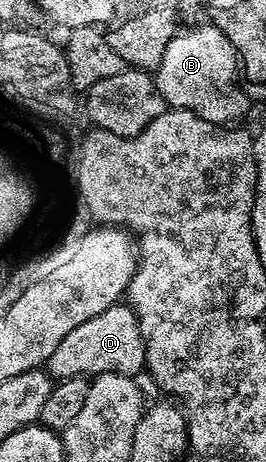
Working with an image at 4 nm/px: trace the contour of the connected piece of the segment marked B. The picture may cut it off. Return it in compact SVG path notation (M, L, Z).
M201 23L196 27L186 28L178 33L171 43L167 43L167 51L163 51L161 66L155 71L157 90L166 106L174 109L189 109L195 115L207 119L207 123L232 126L249 109L249 97L237 86L237 73L239 77L239 58L231 39L223 35L216 25Z

